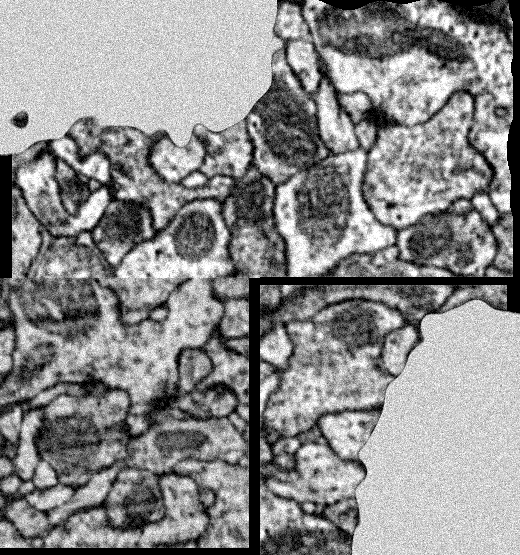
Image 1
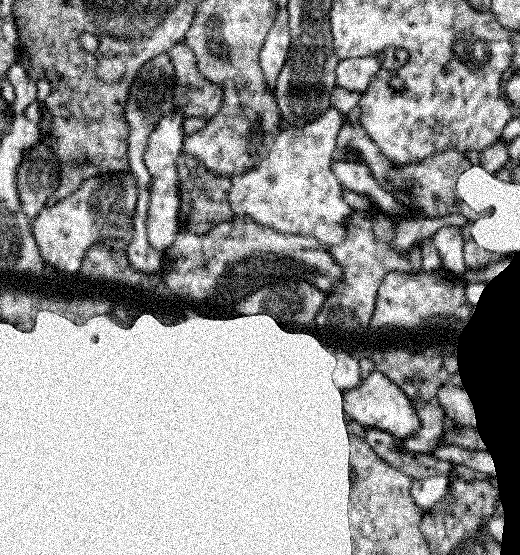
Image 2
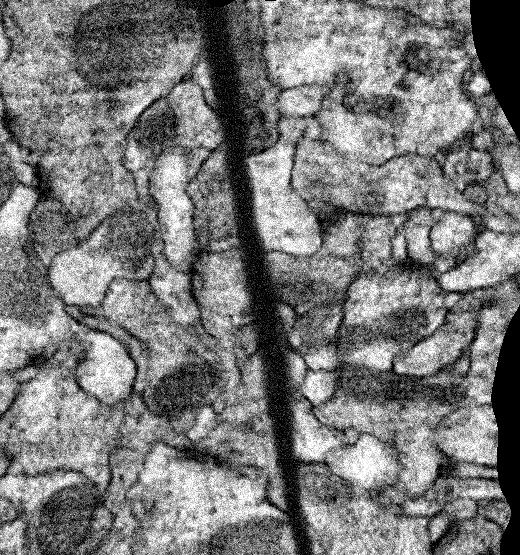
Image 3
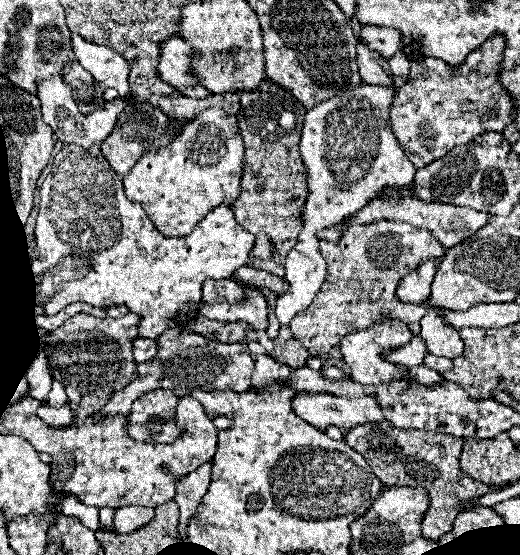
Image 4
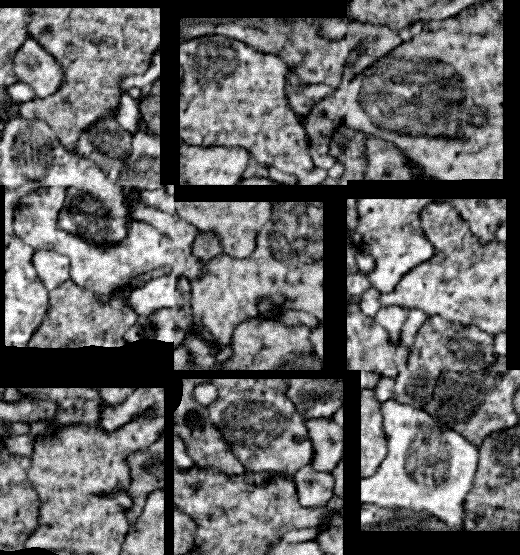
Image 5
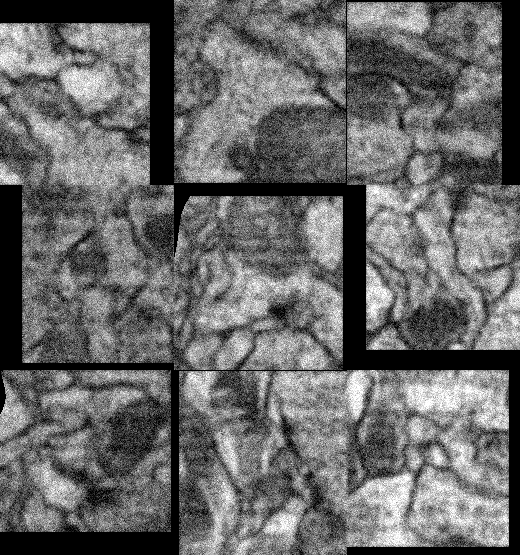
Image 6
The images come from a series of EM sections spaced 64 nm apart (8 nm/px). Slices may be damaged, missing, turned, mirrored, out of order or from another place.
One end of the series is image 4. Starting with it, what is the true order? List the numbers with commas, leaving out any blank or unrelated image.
4, 1, 5, 6, 3, 2

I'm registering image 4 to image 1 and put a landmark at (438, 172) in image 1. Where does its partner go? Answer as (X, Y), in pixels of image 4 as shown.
(470, 108)

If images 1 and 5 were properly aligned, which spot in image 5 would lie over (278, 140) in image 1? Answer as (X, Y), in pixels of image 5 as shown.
(473, 396)

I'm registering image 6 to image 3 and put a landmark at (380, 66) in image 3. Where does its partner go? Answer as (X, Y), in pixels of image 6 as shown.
(501, 402)

